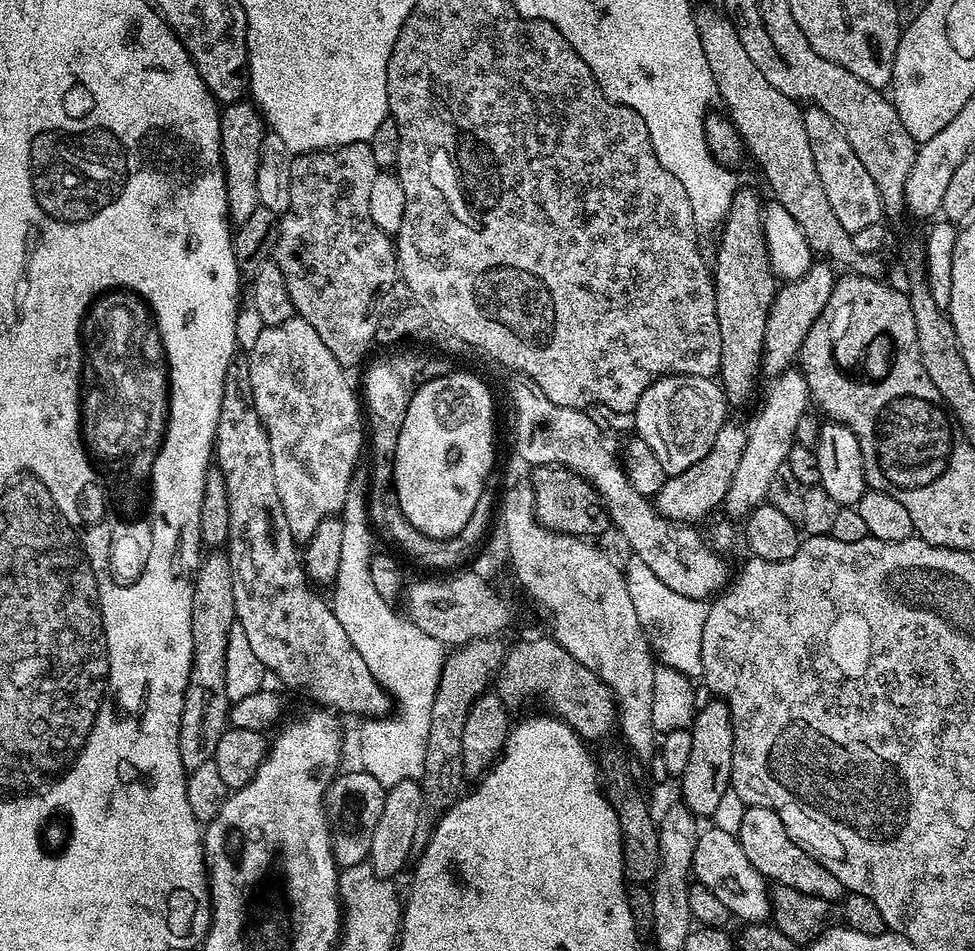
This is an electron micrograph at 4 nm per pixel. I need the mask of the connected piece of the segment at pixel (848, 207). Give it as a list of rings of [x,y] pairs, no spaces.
[[[815,106],[803,109],[806,134],[810,138],[810,150],[814,150],[814,162],[818,166],[818,174],[822,186],[826,190],[826,198],[834,209],[834,218],[842,222],[842,230],[853,233],[866,226],[881,223],[884,207],[878,194],[878,186],[874,186],[874,178],[870,178],[866,166],[858,162],[858,154],[846,142],[839,126],[826,114],[826,110]]]

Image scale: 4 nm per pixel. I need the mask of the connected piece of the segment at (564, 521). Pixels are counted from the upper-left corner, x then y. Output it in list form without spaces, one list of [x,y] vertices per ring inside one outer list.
[[[545,464],[531,469],[532,507],[536,520],[552,532],[564,532],[568,536],[600,538],[610,528],[608,511],[600,495],[589,480],[583,480],[576,472],[561,464]]]

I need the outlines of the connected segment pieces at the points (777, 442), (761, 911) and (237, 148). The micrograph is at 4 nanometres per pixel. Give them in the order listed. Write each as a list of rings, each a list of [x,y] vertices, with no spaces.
[[[782,372],[769,384],[772,385],[769,386],[756,417],[753,418],[752,424],[747,425],[746,450],[742,450],[738,470],[734,470],[734,482],[730,482],[730,490],[722,505],[723,511],[728,511],[728,516],[732,518],[747,517],[759,504],[767,501],[770,482],[774,482],[782,465],[788,463],[788,455],[796,443],[798,422],[802,419],[802,414],[810,408],[810,397],[803,372]]]
[[[715,826],[709,828],[697,835],[692,863],[695,881],[708,888],[723,903],[733,919],[738,918],[743,923],[765,923],[771,915],[769,883],[754,870],[735,833]]]
[[[252,102],[226,104],[220,108],[220,162],[224,166],[224,186],[228,203],[228,218],[233,225],[246,222],[256,207],[258,198],[258,158],[262,150],[266,121]]]

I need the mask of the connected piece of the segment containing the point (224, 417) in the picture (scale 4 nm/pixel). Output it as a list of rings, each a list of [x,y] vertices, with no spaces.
[[[235,359],[227,368],[226,378],[223,379],[222,404],[219,407],[218,426],[216,427],[215,442],[213,444],[214,464],[222,473],[224,485],[226,486],[226,498],[228,499],[228,509],[230,510],[230,526],[228,527],[228,543],[226,545],[226,555],[230,562],[230,570],[234,578],[234,610],[236,611],[236,622],[241,623],[243,630],[247,635],[247,641],[250,647],[257,655],[258,661],[264,664],[265,669],[269,673],[272,672],[280,680],[285,680],[292,688],[305,688],[314,699],[317,705],[323,706],[325,709],[331,710],[333,713],[349,712],[352,716],[360,716],[359,718],[379,718],[389,715],[390,697],[384,691],[384,687],[380,685],[370,674],[370,670],[366,666],[366,662],[362,662],[362,654],[358,654],[358,650],[354,650],[354,642],[350,642],[350,638],[346,638],[346,630],[342,630],[342,622],[338,622],[338,618],[334,614],[331,603],[327,599],[324,600],[319,596],[317,589],[310,585],[308,576],[304,571],[304,561],[301,553],[297,550],[298,541],[290,534],[290,522],[286,522],[286,514],[282,510],[282,502],[278,498],[278,486],[274,482],[274,462],[270,462],[270,442],[265,428],[258,418],[256,407],[253,406],[253,388],[250,386],[249,368],[243,359]]]

